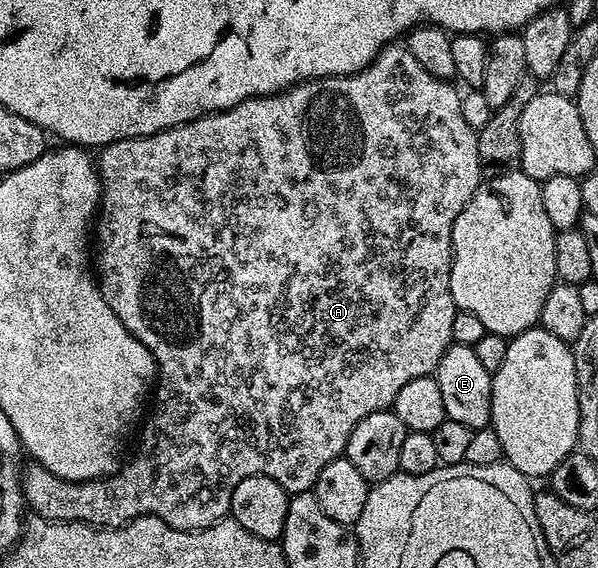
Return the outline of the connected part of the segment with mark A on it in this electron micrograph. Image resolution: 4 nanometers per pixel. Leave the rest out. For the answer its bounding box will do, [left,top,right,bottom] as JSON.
[20,42,484,532]

